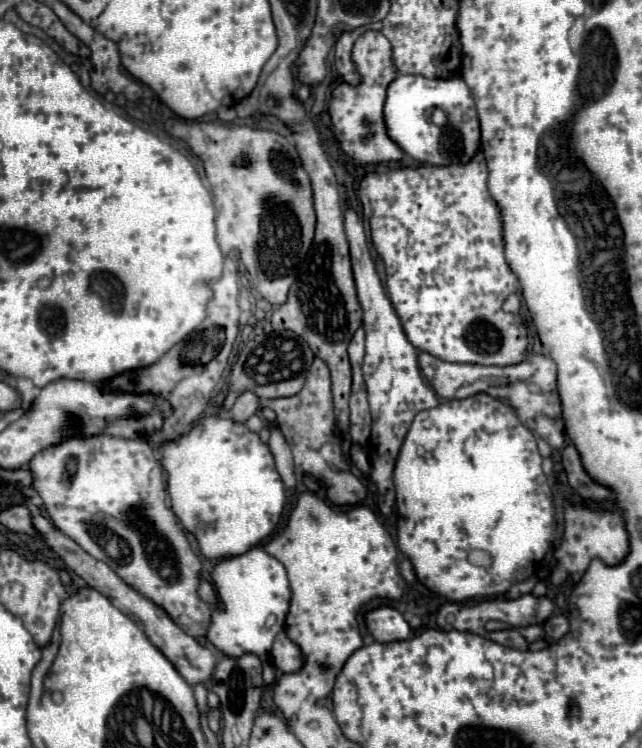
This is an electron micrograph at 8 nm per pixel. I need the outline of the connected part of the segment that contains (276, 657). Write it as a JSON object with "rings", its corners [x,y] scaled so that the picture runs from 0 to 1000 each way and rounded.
{"rings":[[[442,845],[430,850],[427,866],[424,866],[424,882],[430,893],[436,893],[439,898],[461,898],[470,890],[470,877],[464,864]]]}

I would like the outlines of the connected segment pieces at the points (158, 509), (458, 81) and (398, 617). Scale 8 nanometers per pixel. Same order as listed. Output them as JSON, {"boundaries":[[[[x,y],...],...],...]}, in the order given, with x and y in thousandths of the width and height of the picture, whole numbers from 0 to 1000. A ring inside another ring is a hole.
{"boundaries":[[[[146,580],[137,586],[109,583],[59,604],[44,618],[44,626],[47,631],[53,631],[50,652],[69,668],[69,679],[87,706],[93,706],[103,717],[125,727],[140,743],[165,751],[209,789],[255,813],[274,834],[287,834],[287,845],[293,845],[296,850],[321,848],[327,834],[327,810],[318,807],[305,794],[312,778],[312,749],[299,738],[296,725],[280,706],[268,679],[259,674],[252,626],[240,615],[237,596],[227,588],[196,588],[171,580]],[[112,612],[121,615],[121,628],[112,631],[112,639],[103,639],[106,618]]],[[[620,102],[604,115],[598,139],[598,160],[607,184],[645,214],[670,222],[729,219],[748,203],[748,166],[738,131],[717,102],[664,104],[664,102]],[[685,144],[695,152],[688,168],[676,168],[673,150]]],[[[604,807],[589,810],[586,816],[576,816],[567,824],[567,829],[570,829],[573,845],[583,850],[586,858],[632,856],[639,850],[639,837],[629,829],[629,824]]]]}

